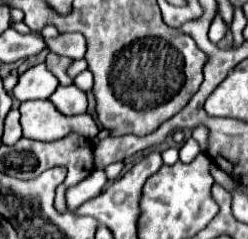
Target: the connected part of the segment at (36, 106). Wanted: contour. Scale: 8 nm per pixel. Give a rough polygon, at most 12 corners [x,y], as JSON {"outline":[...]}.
{"outline":[[50,101],[20,105],[24,137],[54,141],[70,131],[94,139],[88,115],[64,117]]}

